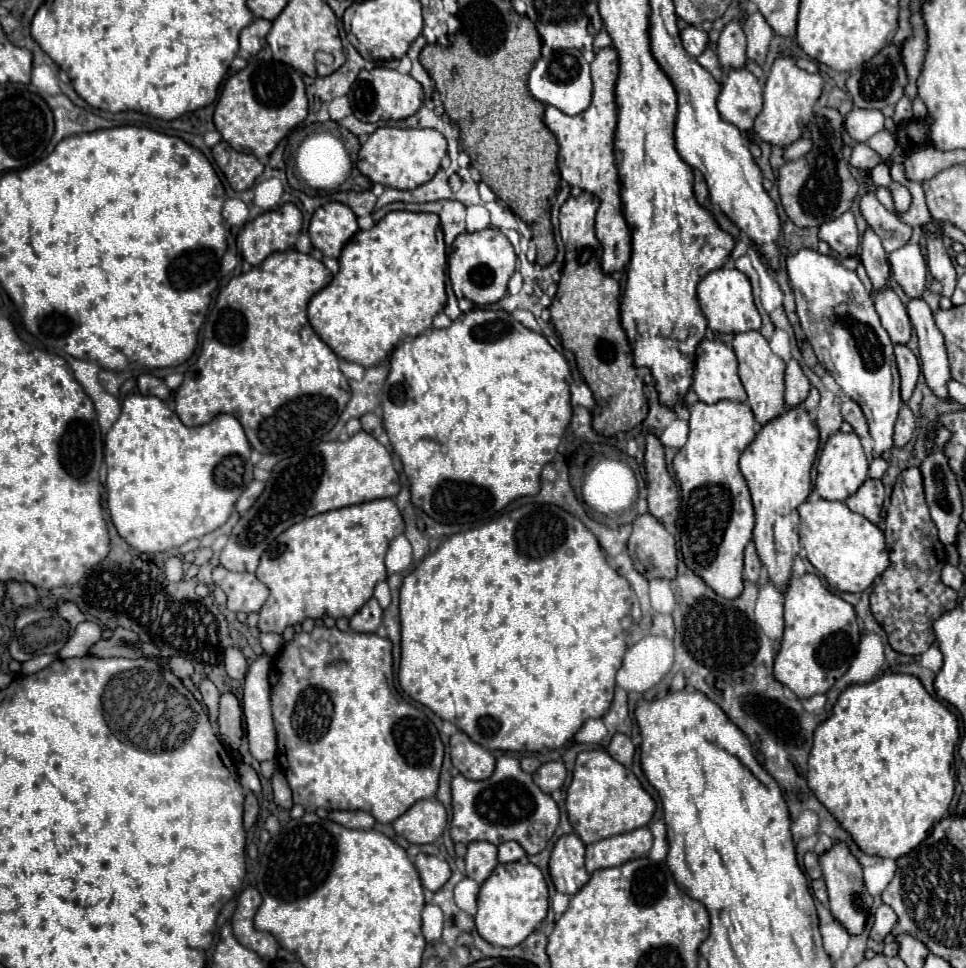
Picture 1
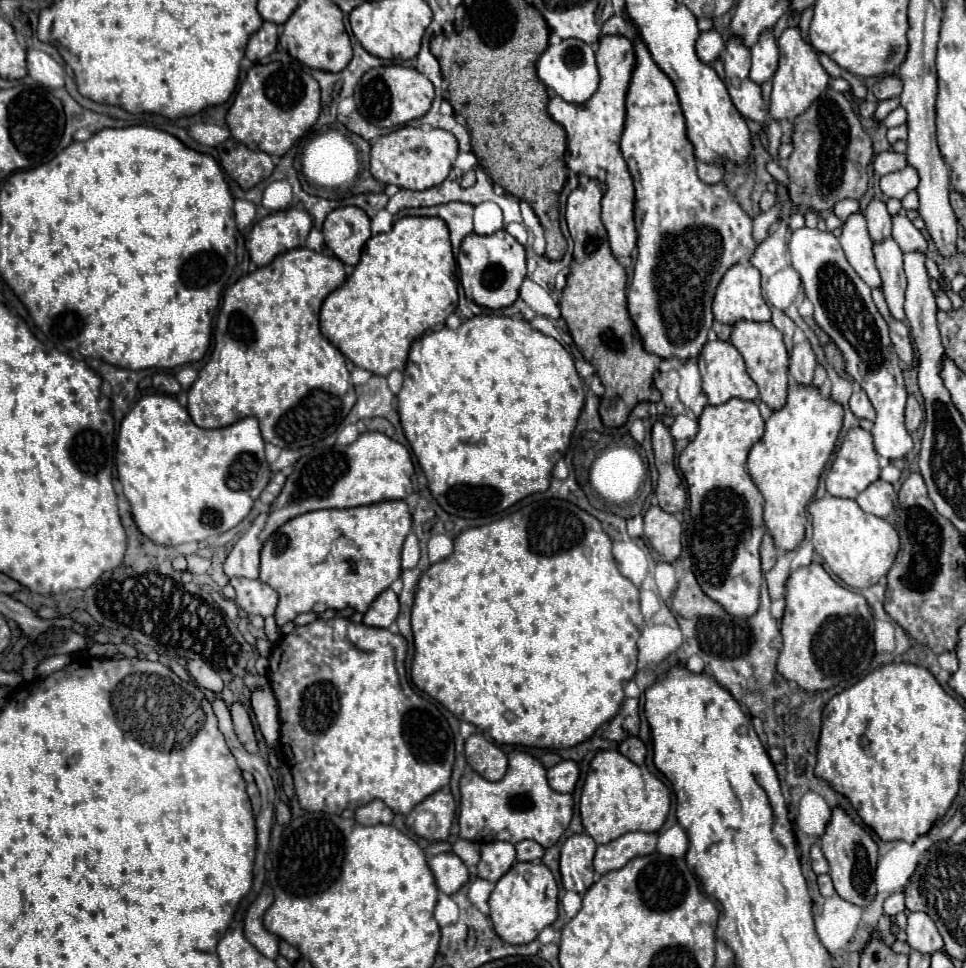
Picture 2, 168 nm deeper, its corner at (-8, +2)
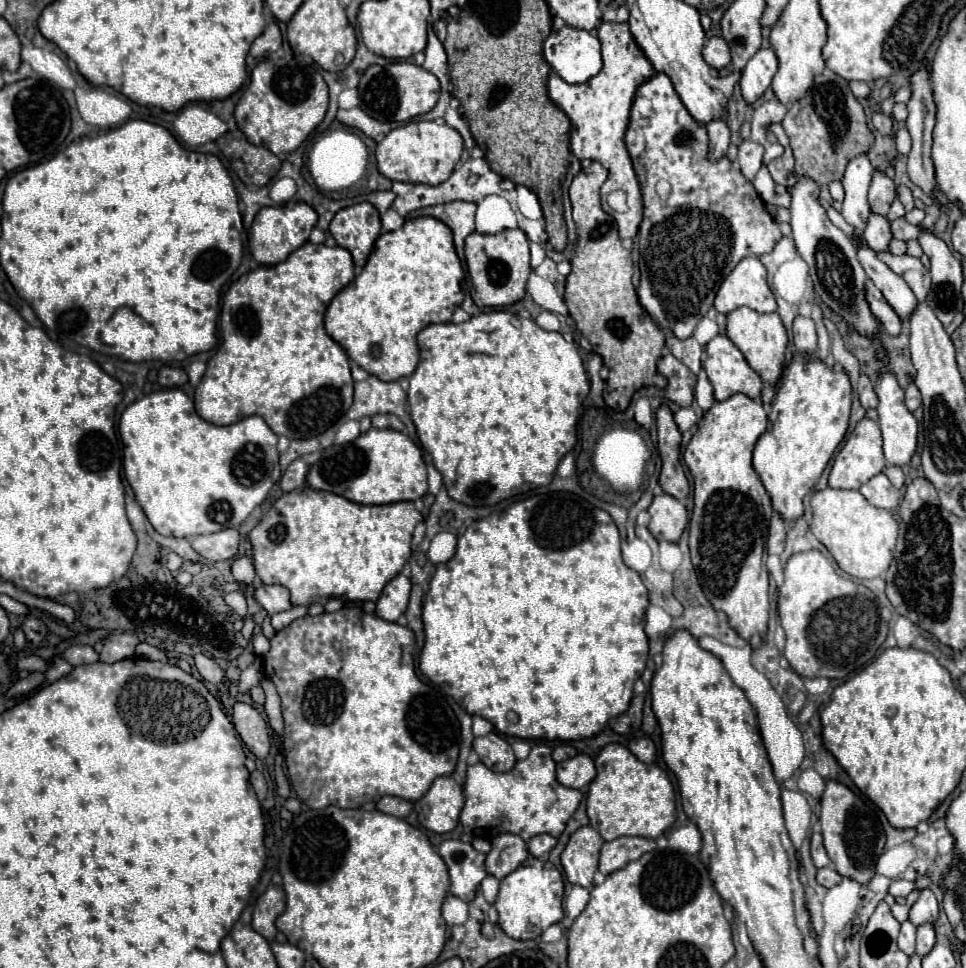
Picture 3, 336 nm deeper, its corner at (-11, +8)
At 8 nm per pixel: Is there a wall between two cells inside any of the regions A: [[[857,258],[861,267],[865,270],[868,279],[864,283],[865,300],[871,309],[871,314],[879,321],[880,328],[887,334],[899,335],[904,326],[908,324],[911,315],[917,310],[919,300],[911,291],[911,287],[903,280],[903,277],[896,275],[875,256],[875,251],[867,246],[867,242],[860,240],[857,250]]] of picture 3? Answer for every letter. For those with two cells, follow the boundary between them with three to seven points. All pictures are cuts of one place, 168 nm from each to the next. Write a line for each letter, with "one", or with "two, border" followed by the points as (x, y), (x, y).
A: two, border (868, 279), (881, 293), (898, 318), (905, 324)

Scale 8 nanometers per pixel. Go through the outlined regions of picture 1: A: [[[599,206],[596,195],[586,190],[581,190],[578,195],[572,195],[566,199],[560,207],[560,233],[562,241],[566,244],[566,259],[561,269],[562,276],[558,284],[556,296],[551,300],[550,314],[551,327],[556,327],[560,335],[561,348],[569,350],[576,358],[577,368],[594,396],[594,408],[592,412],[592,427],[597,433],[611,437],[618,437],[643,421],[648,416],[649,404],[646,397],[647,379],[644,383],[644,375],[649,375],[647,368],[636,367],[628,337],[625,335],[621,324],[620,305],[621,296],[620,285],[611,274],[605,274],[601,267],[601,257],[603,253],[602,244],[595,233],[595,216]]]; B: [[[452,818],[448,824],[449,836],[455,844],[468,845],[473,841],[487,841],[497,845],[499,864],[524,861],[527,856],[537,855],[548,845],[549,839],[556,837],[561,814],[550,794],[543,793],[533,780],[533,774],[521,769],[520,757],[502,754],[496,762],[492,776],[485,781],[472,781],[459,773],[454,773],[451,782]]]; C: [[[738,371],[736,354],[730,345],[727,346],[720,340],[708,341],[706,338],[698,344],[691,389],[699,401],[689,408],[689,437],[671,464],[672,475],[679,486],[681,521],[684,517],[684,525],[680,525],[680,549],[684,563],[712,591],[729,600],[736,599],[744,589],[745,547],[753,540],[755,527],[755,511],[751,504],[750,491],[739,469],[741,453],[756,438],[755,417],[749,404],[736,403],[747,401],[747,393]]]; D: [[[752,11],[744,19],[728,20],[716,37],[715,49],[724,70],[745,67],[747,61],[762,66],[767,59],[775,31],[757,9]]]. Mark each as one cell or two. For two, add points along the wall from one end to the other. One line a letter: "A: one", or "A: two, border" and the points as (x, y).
A: one
B: two, border (497, 846), (506, 840), (515, 840), (527, 855)
C: two, border (699, 401), (701, 400), (709, 404), (722, 399), (735, 401)
D: two, border (743, 19), (742, 28), (746, 38), (745, 57), (747, 60)

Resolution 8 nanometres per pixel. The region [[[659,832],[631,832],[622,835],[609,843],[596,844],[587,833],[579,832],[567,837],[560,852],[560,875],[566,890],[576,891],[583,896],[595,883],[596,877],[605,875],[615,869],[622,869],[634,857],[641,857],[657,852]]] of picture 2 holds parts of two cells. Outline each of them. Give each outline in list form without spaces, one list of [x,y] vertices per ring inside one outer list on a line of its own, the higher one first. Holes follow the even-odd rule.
[[[579,832],[567,837],[560,852],[560,875],[566,890],[576,891],[583,896],[595,883],[593,867],[597,844],[587,833]]]
[[[631,832],[609,843],[597,844],[593,867],[596,877],[615,869],[622,869],[634,857],[641,857],[657,852],[659,832]]]

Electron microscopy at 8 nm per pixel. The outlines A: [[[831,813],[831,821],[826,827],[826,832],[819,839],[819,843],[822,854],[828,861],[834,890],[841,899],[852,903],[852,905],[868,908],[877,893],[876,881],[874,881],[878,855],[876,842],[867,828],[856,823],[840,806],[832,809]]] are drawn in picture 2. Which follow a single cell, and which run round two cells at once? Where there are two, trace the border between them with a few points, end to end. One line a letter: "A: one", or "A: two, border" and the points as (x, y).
A: one

